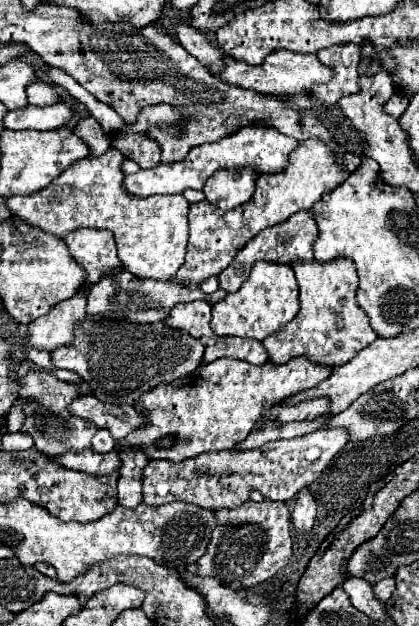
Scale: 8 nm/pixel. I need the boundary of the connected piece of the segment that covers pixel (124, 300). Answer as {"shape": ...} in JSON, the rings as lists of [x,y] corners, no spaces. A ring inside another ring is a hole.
{"shape":[[[122,270],[116,276],[104,276],[98,284],[86,284],[86,314],[88,316],[102,316],[102,318],[116,318],[126,320],[134,324],[144,322],[160,322],[168,316],[170,308],[178,302],[194,302],[194,300],[206,300],[210,306],[220,302],[226,296],[222,288],[218,288],[214,294],[204,294],[198,286],[176,286],[162,280],[144,280],[128,270]]]}

